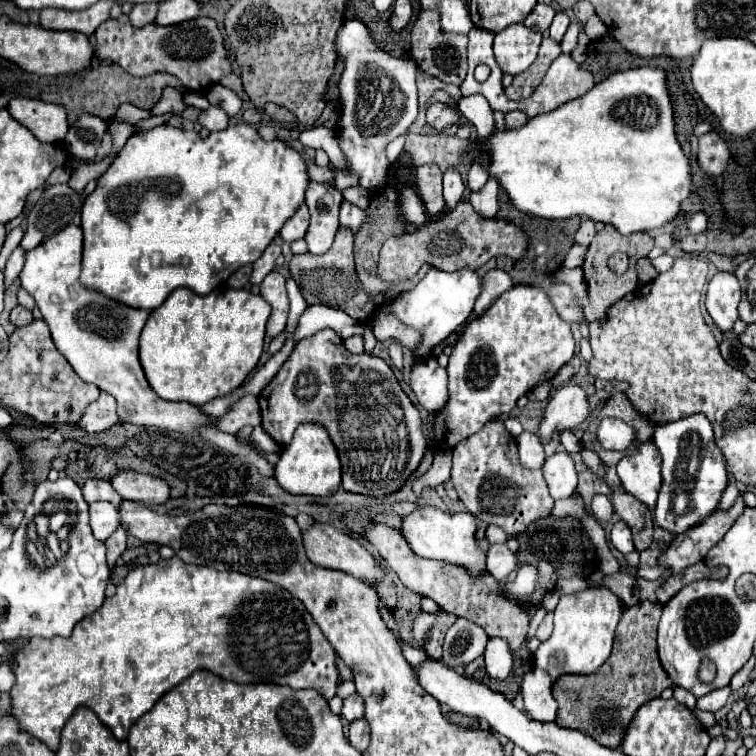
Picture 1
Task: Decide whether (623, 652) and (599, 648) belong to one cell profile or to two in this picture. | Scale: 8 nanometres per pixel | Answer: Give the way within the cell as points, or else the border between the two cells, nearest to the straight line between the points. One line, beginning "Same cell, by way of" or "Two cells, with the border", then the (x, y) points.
Two cells, with the border (554, 683), (560, 675), (594, 674), (606, 662), (613, 649), (615, 632), (624, 608)

